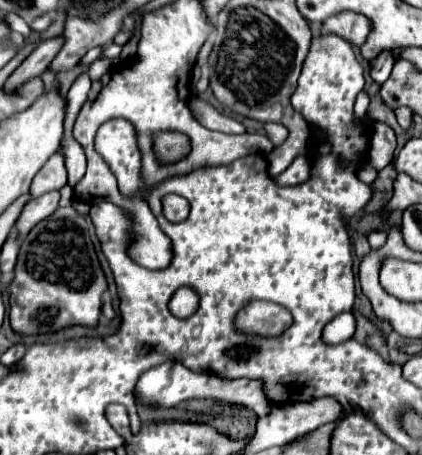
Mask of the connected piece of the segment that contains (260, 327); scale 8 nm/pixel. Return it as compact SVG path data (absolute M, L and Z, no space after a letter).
M251 301L237 313L235 325L243 333L257 335L281 335L291 325L291 313L271 301Z

